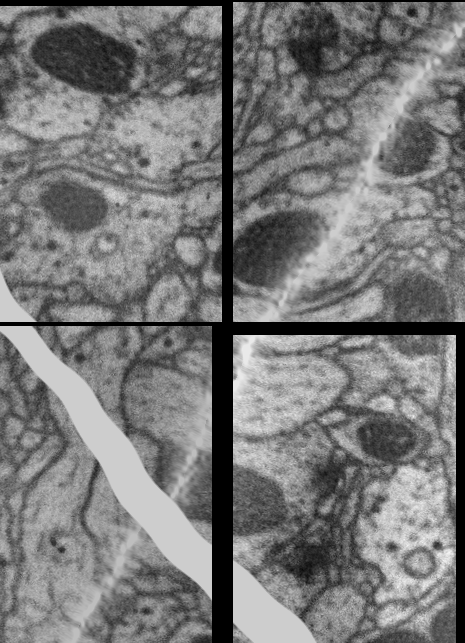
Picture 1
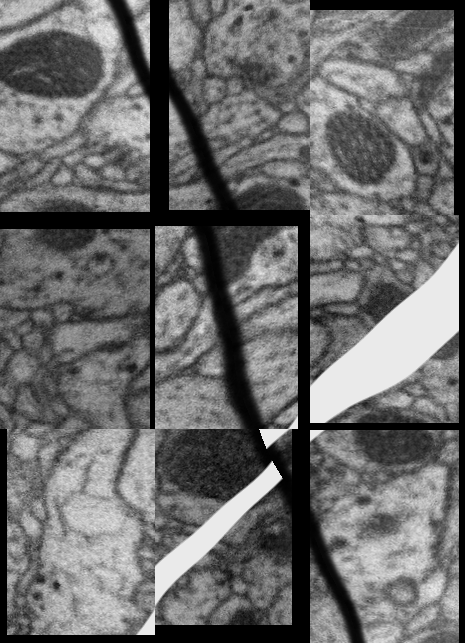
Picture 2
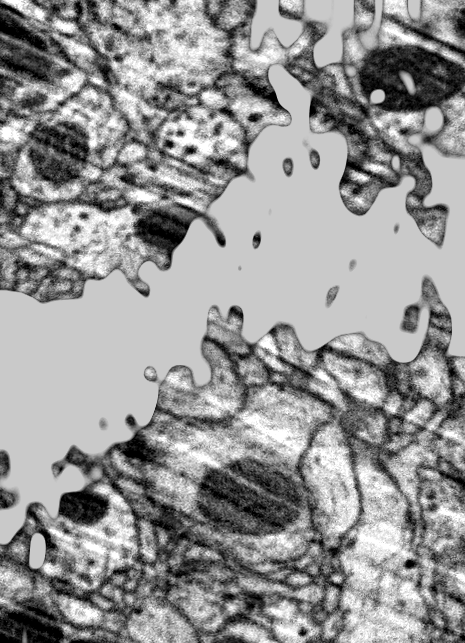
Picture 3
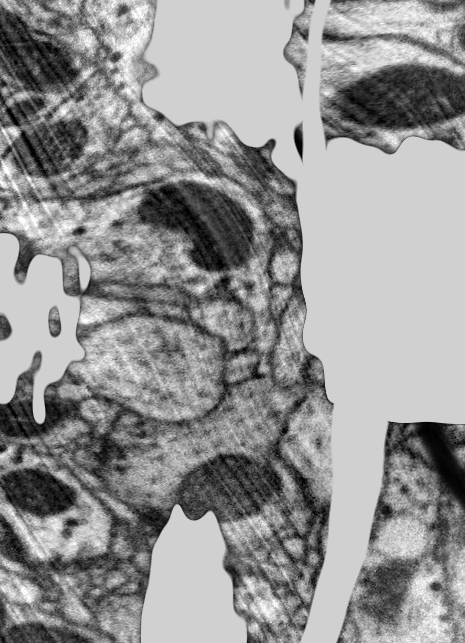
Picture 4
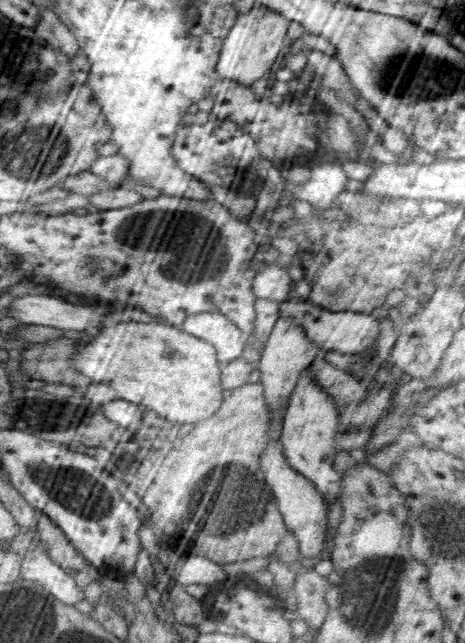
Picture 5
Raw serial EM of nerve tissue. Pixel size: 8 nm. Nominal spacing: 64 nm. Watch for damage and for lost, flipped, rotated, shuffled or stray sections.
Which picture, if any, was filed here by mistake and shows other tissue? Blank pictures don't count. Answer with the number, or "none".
none

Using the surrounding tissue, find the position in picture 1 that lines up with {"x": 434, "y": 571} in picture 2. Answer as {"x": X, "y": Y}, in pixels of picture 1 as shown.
{"x": 446, "y": 542}

